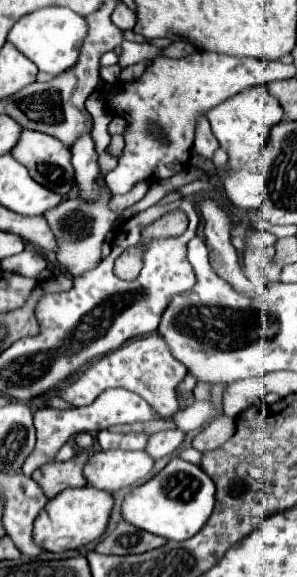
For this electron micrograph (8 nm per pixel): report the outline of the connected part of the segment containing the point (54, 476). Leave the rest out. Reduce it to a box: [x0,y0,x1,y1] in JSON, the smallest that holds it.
[31,452,89,498]

